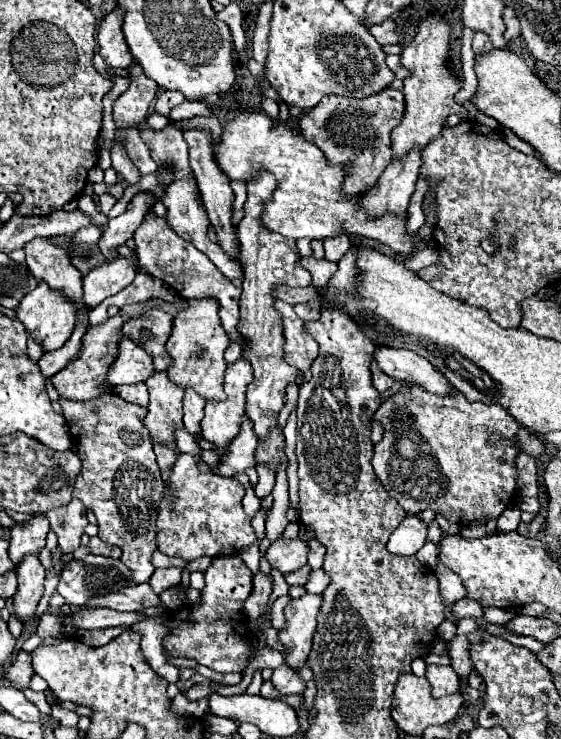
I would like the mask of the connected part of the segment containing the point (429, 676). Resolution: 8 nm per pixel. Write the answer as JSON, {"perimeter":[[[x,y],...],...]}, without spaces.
{"perimeter":[[[428,664],[426,666],[426,680],[432,686],[432,696],[440,698],[452,692],[458,692],[458,676],[452,670],[452,666],[440,666],[440,664]]]}

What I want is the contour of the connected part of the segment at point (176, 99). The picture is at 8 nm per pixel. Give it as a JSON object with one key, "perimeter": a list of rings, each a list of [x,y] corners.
{"perimeter":[[[164,90],[164,92],[156,98],[156,102],[154,102],[154,112],[162,114],[162,116],[168,116],[168,114],[170,114],[170,110],[172,110],[174,106],[182,104],[184,100],[186,100],[186,98],[184,98],[180,92]]]}

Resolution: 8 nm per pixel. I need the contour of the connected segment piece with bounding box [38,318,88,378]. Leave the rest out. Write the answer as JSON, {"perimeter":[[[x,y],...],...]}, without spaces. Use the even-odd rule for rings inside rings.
{"perimeter":[[[80,318],[76,322],[72,336],[68,338],[68,342],[62,348],[42,354],[42,358],[38,360],[38,366],[46,378],[52,378],[56,372],[60,372],[72,360],[72,356],[76,356],[76,352],[80,352],[80,340],[82,340],[86,328],[88,328],[88,318]]]}

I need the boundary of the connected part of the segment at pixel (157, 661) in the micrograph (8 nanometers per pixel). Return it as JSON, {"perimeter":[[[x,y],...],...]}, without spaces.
{"perimeter":[[[156,616],[145,619],[131,626],[130,631],[137,632],[143,639],[142,653],[152,669],[168,683],[179,681],[179,668],[166,660],[162,641],[169,628],[165,624],[165,616]]]}

